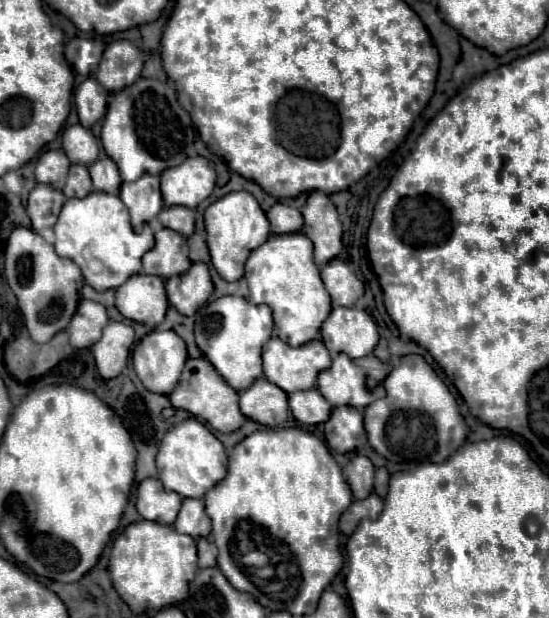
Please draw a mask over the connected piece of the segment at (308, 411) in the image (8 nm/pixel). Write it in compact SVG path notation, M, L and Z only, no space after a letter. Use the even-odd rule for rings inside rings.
M316 388L292 392L288 396L288 404L294 418L302 424L322 424L332 412L332 406L324 400L324 396L320 396Z

